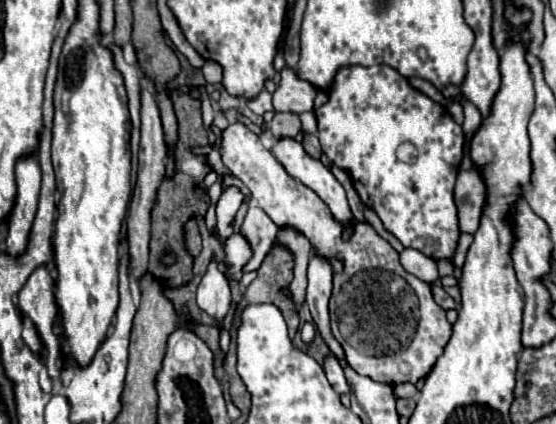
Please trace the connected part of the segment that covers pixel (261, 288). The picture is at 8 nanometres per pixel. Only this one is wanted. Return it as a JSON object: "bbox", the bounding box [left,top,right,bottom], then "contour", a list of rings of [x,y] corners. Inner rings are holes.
{"bbox":[242,246,300,338],"contour":[[[274,246],[264,258],[256,280],[246,288],[242,302],[276,304],[288,322],[290,336],[294,338],[298,332],[300,318],[292,298],[288,294],[282,294],[282,288],[288,288],[292,282],[292,268],[294,268],[294,254],[286,246]]]}

